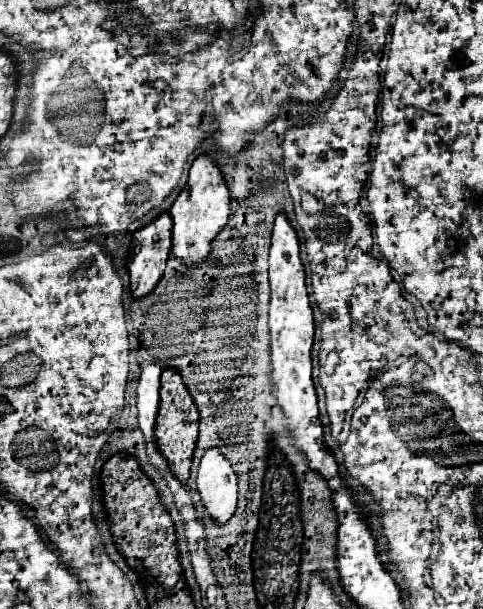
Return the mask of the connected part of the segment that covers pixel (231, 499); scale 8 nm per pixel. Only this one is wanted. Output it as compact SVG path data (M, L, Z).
M208 449L200 461L196 489L206 507L206 513L224 525L236 511L238 479L228 459L218 449Z

